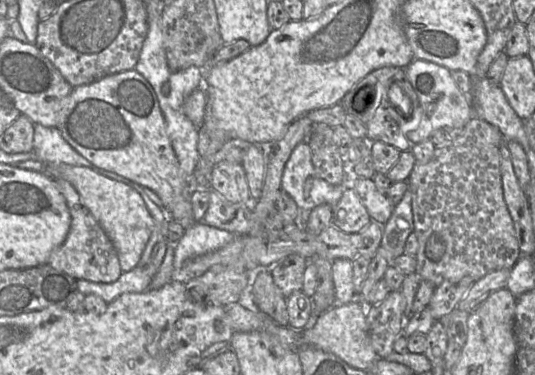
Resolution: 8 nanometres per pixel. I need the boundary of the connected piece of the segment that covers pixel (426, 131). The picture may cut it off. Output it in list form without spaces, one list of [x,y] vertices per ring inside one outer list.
[[[415,58],[405,68],[405,74],[416,94],[421,109],[420,121],[417,126],[414,126],[414,124],[406,124],[405,120],[399,119],[395,115],[389,116],[397,121],[399,130],[412,145],[429,139],[432,132],[441,127],[463,128],[473,118],[471,94],[464,94],[460,91],[451,71],[446,67],[431,61]]]

